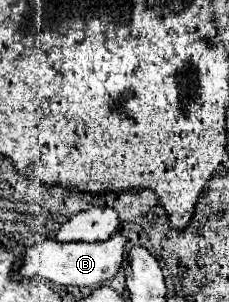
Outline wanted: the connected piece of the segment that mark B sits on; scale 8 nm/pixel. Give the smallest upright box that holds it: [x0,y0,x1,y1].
[18,232,126,286]

